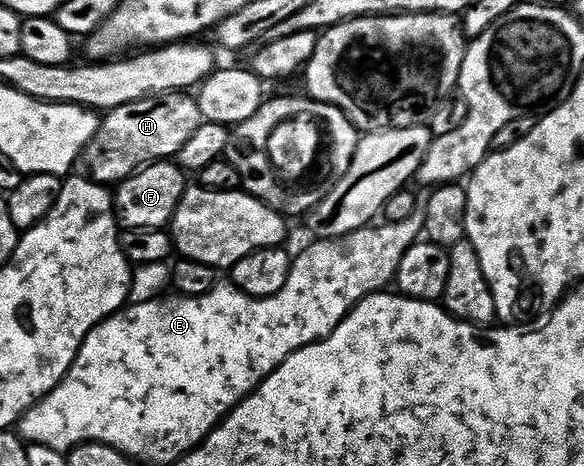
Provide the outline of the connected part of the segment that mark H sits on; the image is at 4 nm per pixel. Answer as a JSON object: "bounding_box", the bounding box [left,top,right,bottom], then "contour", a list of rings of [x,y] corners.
{"bounding_box":[85,91,204,185],"contour":[[[182,91],[153,95],[106,112],[85,152],[90,178],[104,185],[118,185],[136,171],[142,171],[148,163],[170,160],[178,156],[181,145],[204,122],[198,98]]]}

